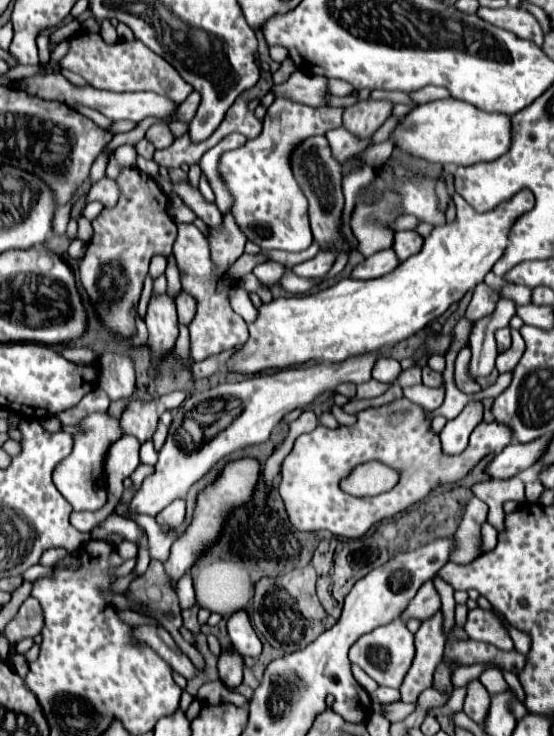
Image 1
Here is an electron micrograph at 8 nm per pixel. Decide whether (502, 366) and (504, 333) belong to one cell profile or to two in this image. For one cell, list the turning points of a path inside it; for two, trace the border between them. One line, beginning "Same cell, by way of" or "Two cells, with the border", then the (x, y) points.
Two cells, with the border (498, 353), (504, 352), (505, 350), (508, 350), (511, 347), (512, 330)

